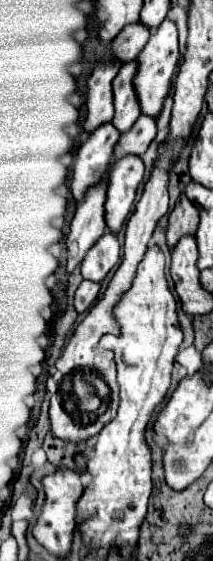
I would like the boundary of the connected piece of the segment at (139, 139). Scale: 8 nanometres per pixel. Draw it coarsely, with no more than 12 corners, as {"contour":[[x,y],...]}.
{"contour":[[140,116],[120,134],[114,158],[142,156],[156,136],[156,120]]}

